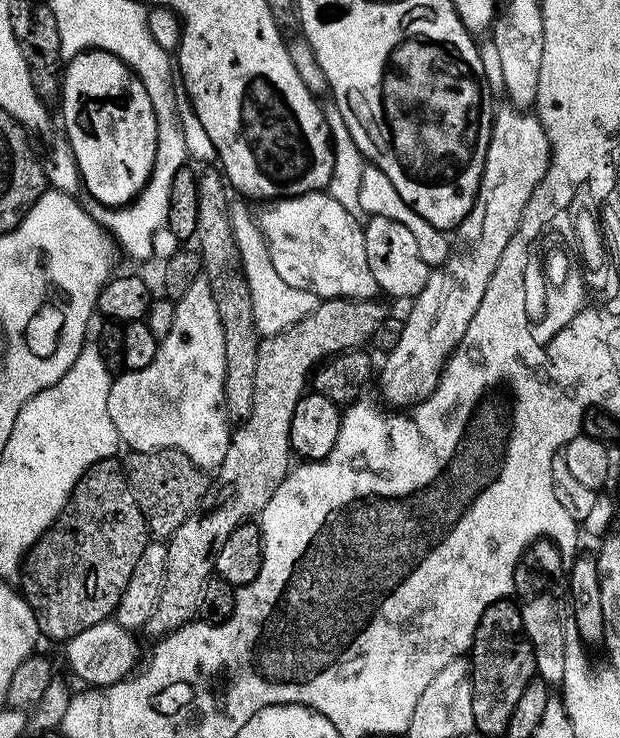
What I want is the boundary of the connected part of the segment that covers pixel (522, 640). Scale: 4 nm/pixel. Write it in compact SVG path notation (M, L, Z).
M508 598L494 601L474 625L476 637L472 640L472 668L476 678L471 681L470 696L480 696L480 688L490 688L500 698L505 696L508 704L495 705L495 715L501 718L511 718L515 714L520 700L528 692L528 683L537 675L531 640L523 629L520 609L512 602Z

